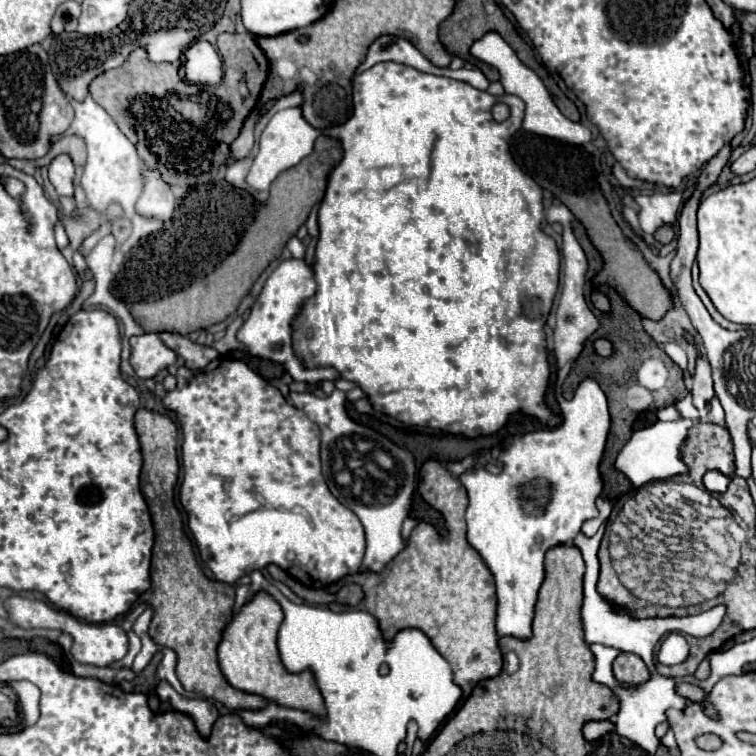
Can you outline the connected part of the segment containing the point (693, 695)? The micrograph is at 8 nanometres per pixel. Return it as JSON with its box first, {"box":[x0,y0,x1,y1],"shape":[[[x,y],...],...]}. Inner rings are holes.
{"box":[677,683,705,701],"shape":[[[681,683],[677,685],[677,693],[681,693],[681,697],[689,699],[689,701],[703,701],[705,699],[705,693],[695,687],[695,685],[689,685],[689,683]]]}

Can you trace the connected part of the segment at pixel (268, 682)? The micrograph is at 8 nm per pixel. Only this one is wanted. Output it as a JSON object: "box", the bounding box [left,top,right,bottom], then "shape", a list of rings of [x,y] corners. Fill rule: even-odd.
{"box":[219,593,325,721],"shape":[[[257,593],[249,603],[243,605],[243,609],[231,619],[223,633],[223,641],[219,645],[219,665],[235,689],[241,689],[245,693],[259,695],[267,701],[273,701],[281,707],[291,709],[303,709],[319,719],[325,721],[325,705],[323,697],[315,685],[315,679],[311,673],[299,673],[291,675],[285,671],[279,659],[277,651],[277,631],[283,621],[283,611],[279,603],[269,597],[267,593]]]}

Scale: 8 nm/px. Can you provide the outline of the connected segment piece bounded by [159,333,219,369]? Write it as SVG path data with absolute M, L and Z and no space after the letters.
M161 333L159 337L161 337L161 341L169 349L173 349L177 355L181 355L185 359L185 367L187 369L205 369L213 359L219 357L219 351L215 351L213 347L197 345L197 343L189 341L183 335L177 335L177 333Z

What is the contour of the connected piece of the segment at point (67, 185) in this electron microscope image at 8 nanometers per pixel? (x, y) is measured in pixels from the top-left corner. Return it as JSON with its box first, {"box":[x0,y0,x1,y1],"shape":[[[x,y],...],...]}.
{"box":[49,155,75,197],"shape":[[[59,155],[59,157],[53,159],[53,163],[49,165],[49,179],[51,179],[51,183],[53,183],[53,187],[57,189],[59,195],[73,197],[75,165],[73,165],[73,161],[69,161],[69,157]]]}

